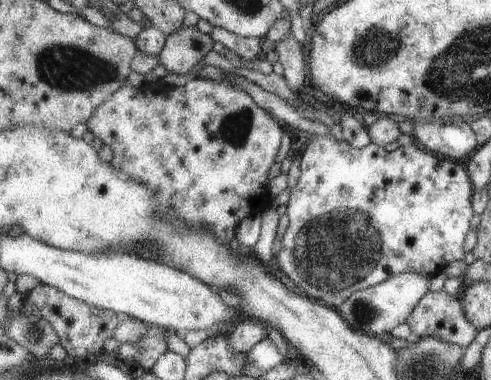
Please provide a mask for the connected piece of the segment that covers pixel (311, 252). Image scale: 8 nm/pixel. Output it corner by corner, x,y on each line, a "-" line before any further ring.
329,134
322,137
313,135
304,152
298,157
298,160
300,162
300,174
286,202
285,213
288,218
288,225
283,237
280,238
281,249
275,258
275,266
304,295
310,296
315,300
320,300
321,303
337,310
342,302
355,291
367,288
369,285
377,284
394,274
415,271
433,276
438,271
443,270
444,266
447,266
451,261
463,258
465,265
469,265
475,260
471,251
467,251
467,256
463,256
463,238
465,238
465,234
469,230
469,220
472,219
471,204
469,204
472,182
469,182
470,176
467,176
467,172
461,166
451,164
449,159
435,158
433,154
429,154
429,151
423,152
417,146
413,146
413,143
392,151
386,151
383,147
370,142
367,146
357,150
349,146
344,140
337,142

